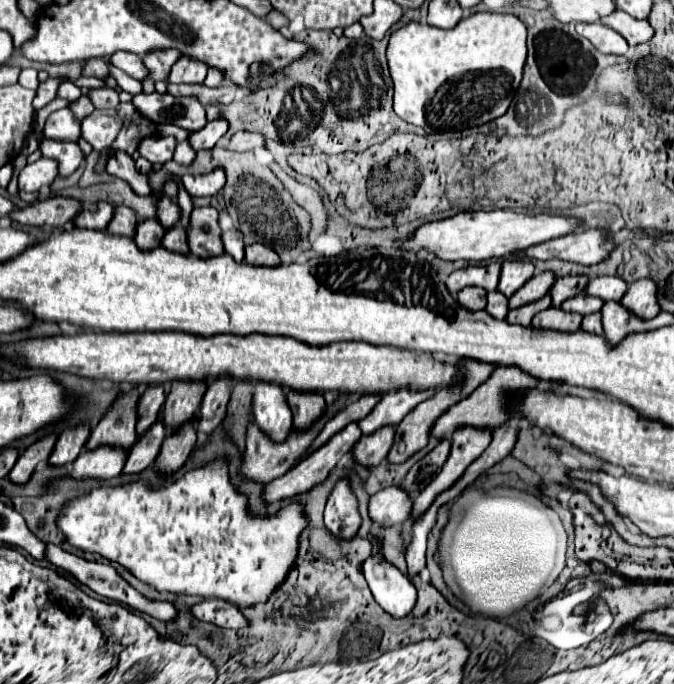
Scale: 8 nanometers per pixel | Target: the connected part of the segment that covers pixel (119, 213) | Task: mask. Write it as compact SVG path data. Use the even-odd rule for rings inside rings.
M117 207L107 231L113 233L113 235L121 235L121 237L133 237L135 227L137 227L135 211L131 211L127 207Z

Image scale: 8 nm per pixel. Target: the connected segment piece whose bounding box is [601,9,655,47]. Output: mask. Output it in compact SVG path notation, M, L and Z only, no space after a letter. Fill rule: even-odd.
M613 11L611 15L603 17L601 21L603 25L615 29L617 33L621 33L625 37L625 41L629 43L629 47L633 45L639 45L639 43L645 43L653 37L653 27L649 25L649 21L645 19L635 19L631 15L627 15L625 11Z

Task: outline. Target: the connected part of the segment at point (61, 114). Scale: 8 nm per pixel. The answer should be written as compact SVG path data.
M59 109L49 115L43 135L47 139L61 139L61 141L77 141L81 135L81 125L75 121L69 109Z

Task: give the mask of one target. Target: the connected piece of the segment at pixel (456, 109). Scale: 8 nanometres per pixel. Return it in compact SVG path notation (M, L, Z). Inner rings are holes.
M477 11L469 17L463 17L453 29L437 29L437 27L431 27L431 25L425 25L425 23L417 23L417 21L409 21L407 25L403 25L401 29L393 31L391 37L389 37L389 45L387 45L387 63L389 63L389 73L391 73L391 79L393 79L393 109L395 113L411 123L411 125L417 125L417 127L423 127L425 133L445 133L445 131L461 131L461 129L469 129L469 127L477 127L477 125L483 125L483 123L489 123L497 117L501 117L511 101L513 101L513 93L515 89L519 87L519 81L521 81L521 71L523 71L523 63L525 63L525 57L527 57L527 45L525 45L525 39L527 39L527 29L523 25L523 21L511 13L487 13L487 11Z

